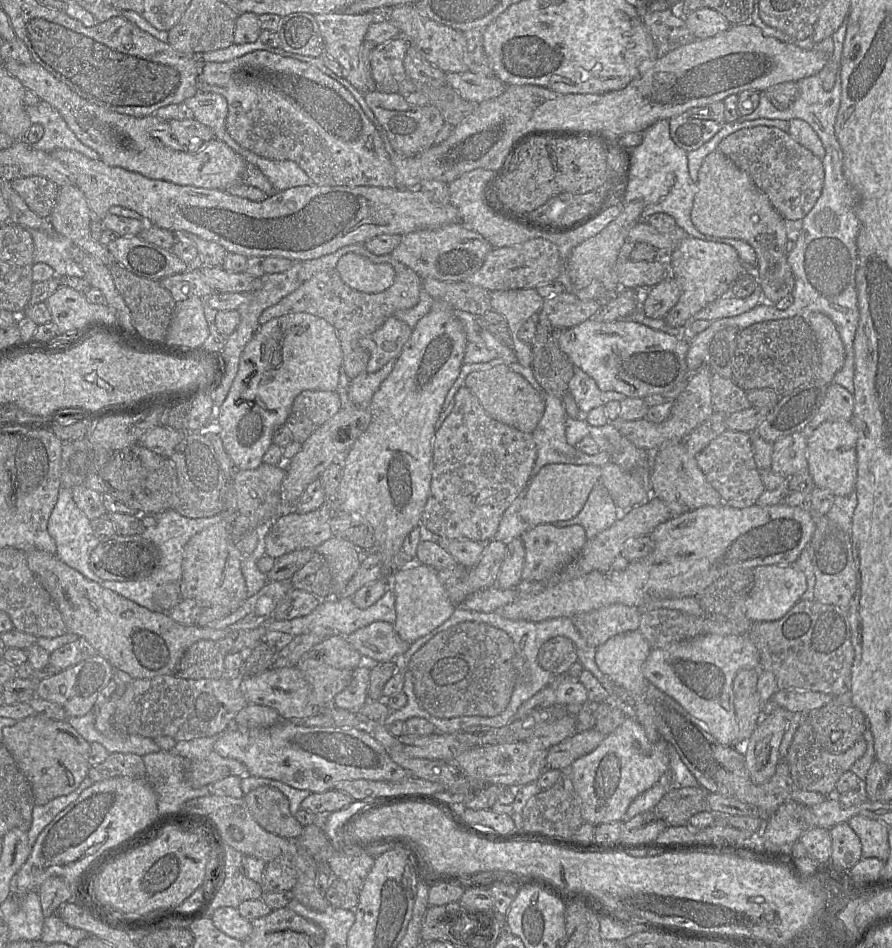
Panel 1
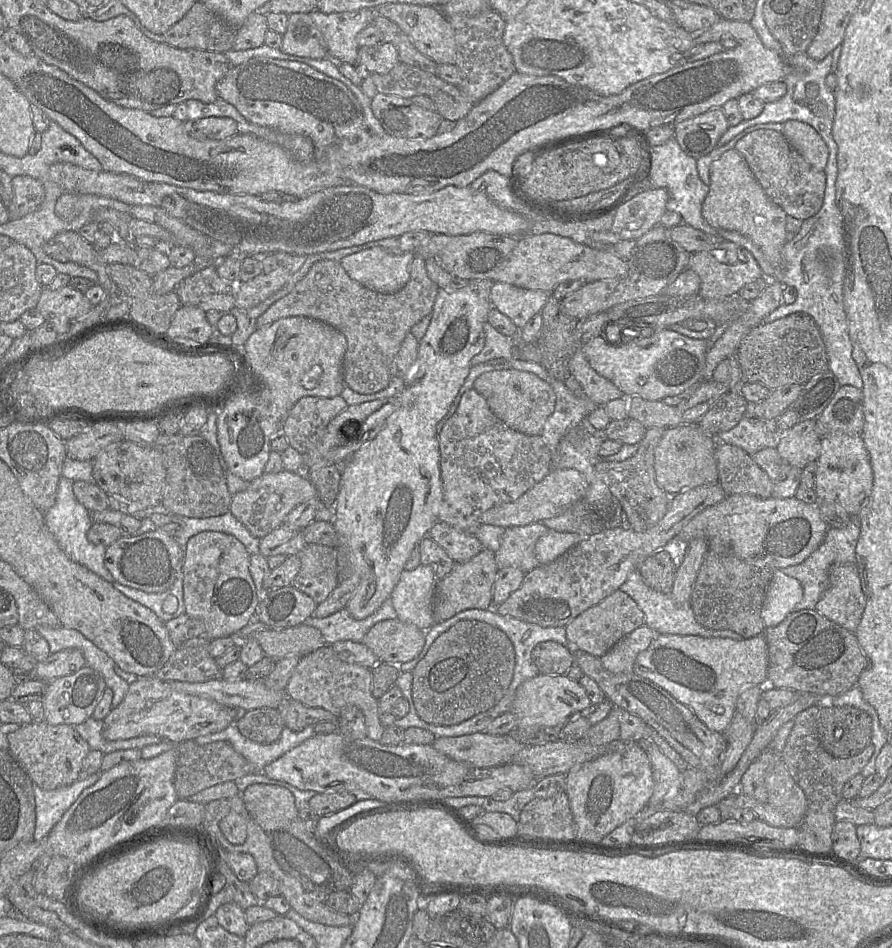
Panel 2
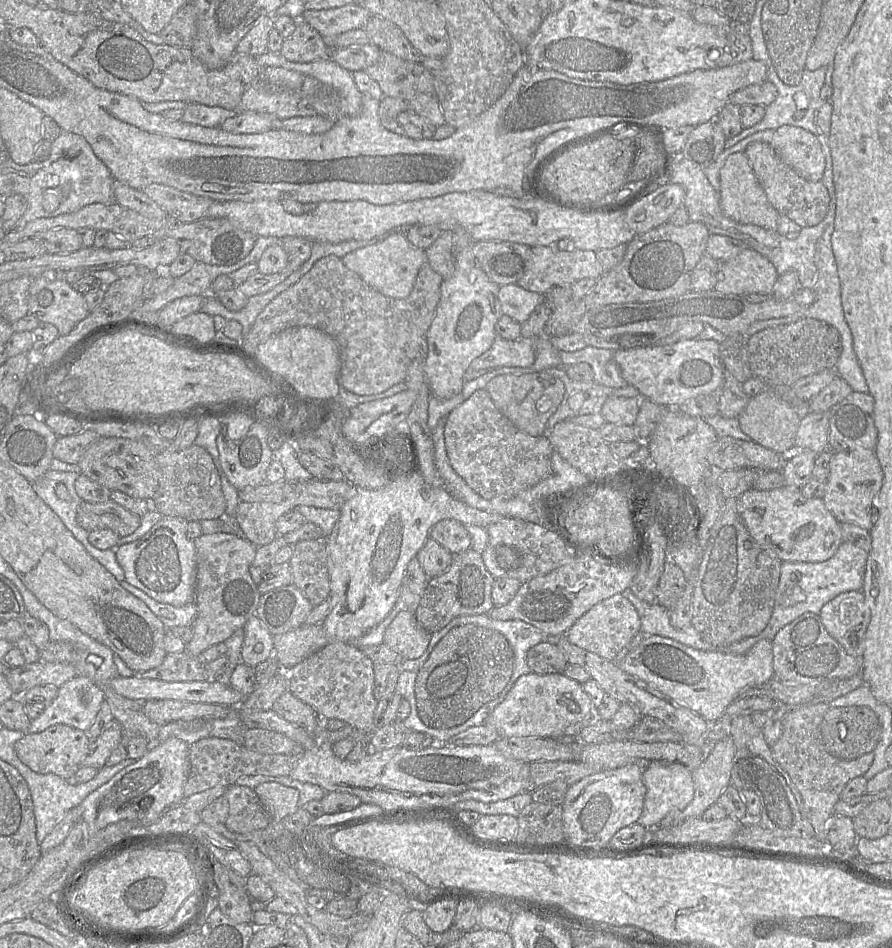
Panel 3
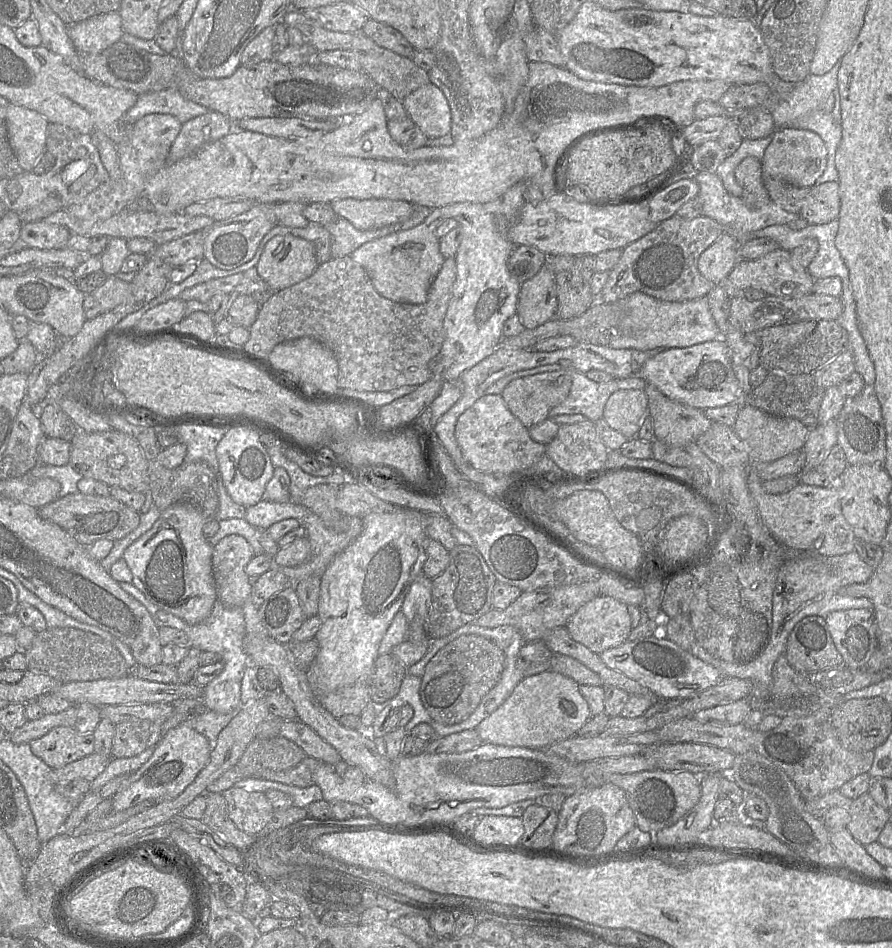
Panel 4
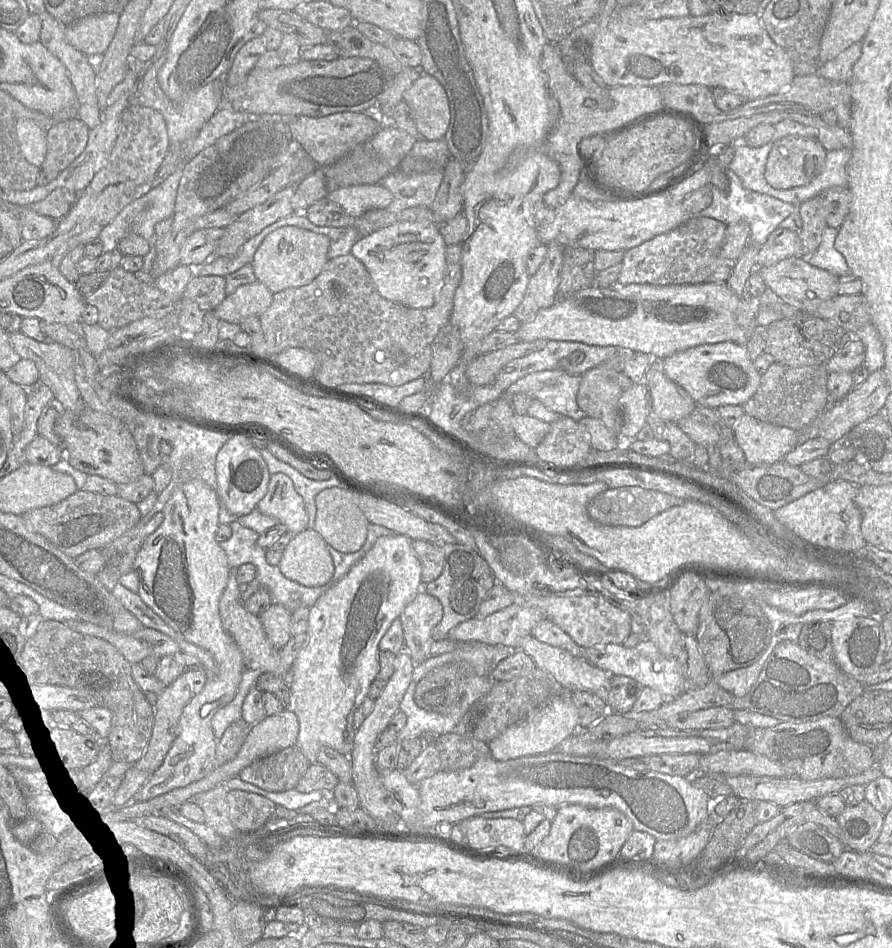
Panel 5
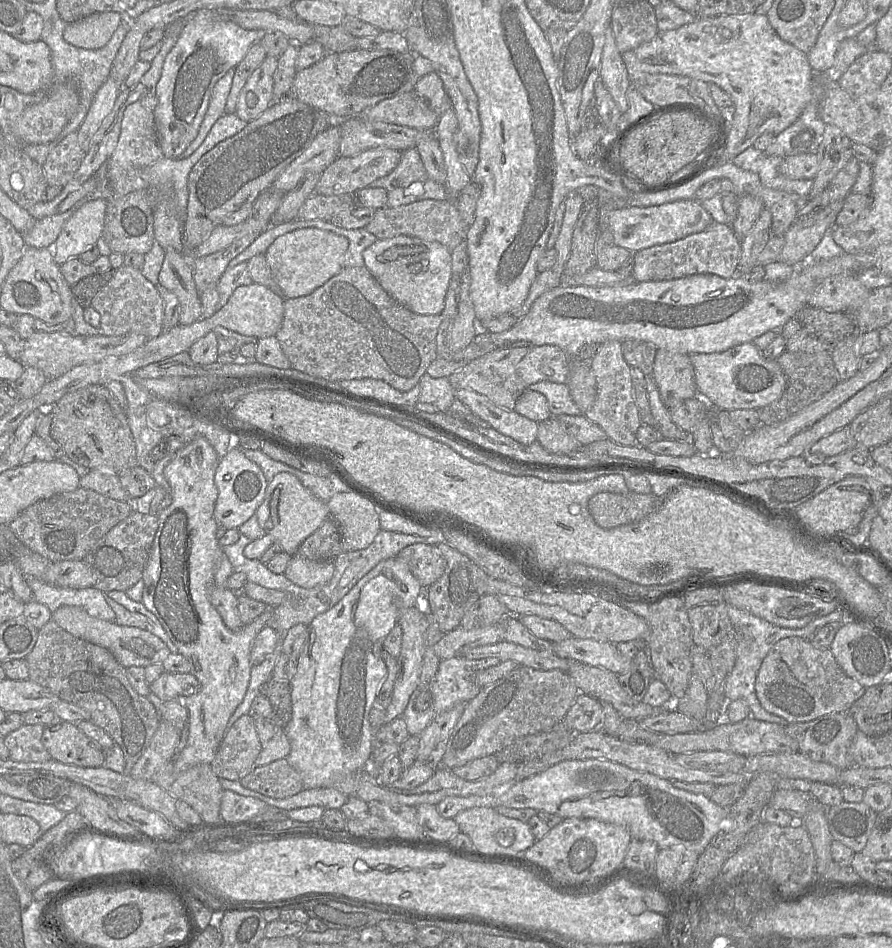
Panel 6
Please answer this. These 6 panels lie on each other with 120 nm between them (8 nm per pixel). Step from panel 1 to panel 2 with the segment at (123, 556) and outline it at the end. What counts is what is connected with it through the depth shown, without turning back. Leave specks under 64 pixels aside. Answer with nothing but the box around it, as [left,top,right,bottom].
[104,528,182,593]

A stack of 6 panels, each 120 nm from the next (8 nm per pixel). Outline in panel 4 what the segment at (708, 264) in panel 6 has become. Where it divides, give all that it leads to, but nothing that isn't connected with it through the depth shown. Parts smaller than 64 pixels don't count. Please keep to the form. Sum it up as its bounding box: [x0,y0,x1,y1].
[596,215,724,304]

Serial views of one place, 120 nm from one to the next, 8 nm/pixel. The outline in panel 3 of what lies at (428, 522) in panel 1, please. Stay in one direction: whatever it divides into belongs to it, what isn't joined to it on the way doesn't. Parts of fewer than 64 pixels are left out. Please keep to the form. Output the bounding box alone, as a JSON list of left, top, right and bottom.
[444,389,554,499]

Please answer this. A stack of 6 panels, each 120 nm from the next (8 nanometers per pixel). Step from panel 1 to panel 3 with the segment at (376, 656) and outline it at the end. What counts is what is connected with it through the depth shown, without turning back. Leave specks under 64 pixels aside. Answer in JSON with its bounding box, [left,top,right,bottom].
[382,611,430,660]

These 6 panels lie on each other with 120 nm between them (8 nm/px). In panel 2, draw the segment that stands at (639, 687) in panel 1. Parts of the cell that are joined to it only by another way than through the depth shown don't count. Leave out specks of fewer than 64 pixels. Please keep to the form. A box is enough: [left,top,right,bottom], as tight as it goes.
[600,625,681,807]

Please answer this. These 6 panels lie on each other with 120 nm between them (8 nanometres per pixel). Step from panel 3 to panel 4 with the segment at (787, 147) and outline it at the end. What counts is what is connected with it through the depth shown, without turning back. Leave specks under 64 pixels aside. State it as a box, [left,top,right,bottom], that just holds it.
[761,128,826,187]

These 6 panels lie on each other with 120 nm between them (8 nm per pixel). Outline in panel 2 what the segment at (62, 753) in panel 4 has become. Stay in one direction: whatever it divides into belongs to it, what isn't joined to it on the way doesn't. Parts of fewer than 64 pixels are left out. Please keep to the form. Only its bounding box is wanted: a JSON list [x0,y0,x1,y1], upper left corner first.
[7,720,91,790]

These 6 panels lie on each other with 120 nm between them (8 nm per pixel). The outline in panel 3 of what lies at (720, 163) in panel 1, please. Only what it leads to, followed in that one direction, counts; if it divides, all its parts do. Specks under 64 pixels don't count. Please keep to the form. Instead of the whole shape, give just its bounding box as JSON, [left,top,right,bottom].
[720,152,779,231]

